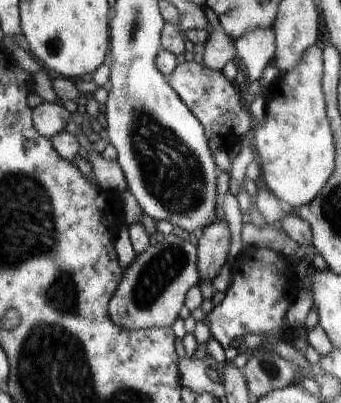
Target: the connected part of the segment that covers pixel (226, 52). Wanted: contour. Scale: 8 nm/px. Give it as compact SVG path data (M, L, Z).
M221 26L216 31L210 31L203 53L203 65L206 69L222 72L228 61L236 61L235 42L224 33Z

